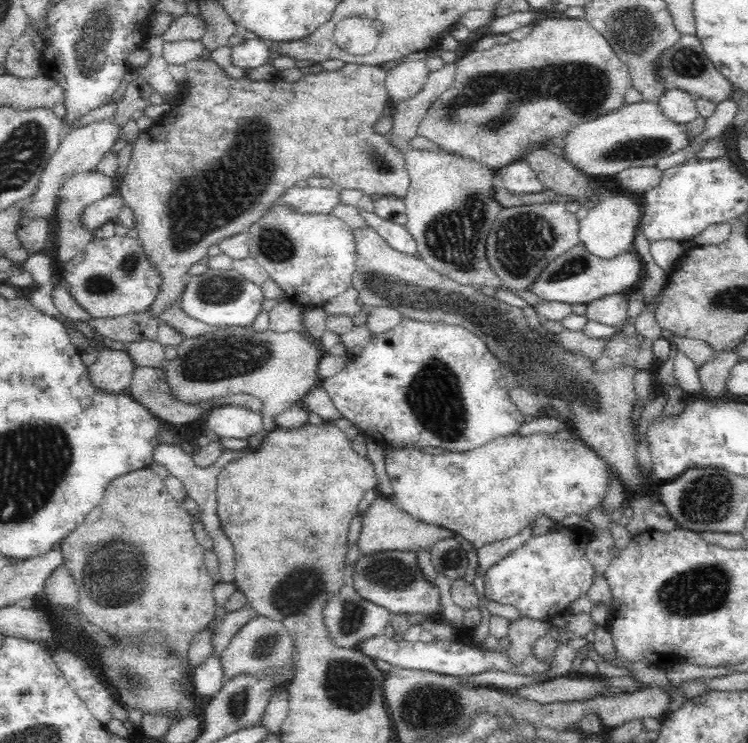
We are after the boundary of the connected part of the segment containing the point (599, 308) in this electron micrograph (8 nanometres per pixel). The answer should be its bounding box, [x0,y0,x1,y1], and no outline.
[585,294,628,327]

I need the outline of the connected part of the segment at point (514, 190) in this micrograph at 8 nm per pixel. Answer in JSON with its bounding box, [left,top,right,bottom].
[496,158,546,194]

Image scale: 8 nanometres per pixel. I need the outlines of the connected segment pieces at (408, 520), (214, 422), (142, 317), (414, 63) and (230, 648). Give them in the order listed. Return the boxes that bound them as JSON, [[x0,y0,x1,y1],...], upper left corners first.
[[356,497,455,556],[207,404,263,438],[89,309,161,344],[386,53,430,106],[221,614,292,678]]

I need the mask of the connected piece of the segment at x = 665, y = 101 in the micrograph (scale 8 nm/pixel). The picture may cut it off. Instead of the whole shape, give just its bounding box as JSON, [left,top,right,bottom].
[657,88,699,126]

